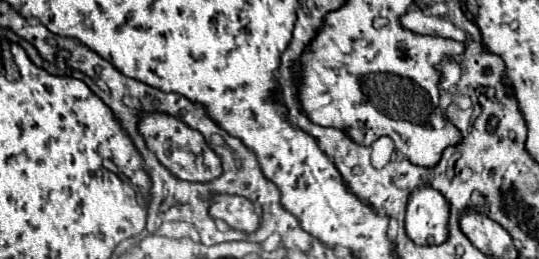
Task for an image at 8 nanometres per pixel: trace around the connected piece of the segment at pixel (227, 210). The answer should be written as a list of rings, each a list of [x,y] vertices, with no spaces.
[[[213,196],[209,216],[225,220],[231,228],[253,232],[259,226],[259,216],[253,212],[253,204],[243,196]]]

